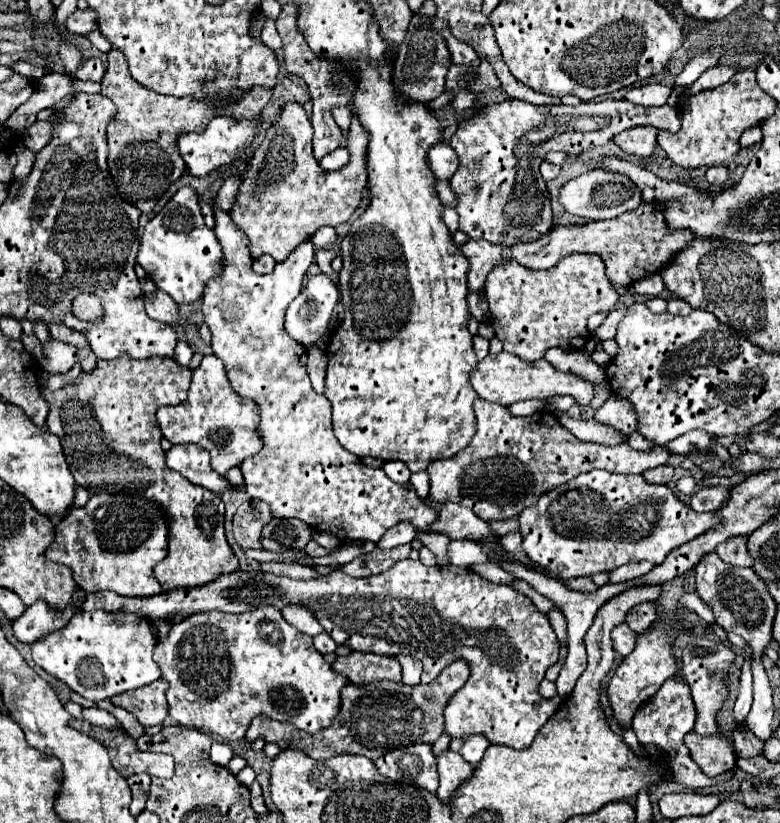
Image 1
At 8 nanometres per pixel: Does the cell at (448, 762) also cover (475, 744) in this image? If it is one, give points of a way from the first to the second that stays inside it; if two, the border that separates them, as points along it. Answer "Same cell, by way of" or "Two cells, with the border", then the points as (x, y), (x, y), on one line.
Two cells, with the border (448, 750), (458, 753), (458, 755), (461, 755), (468, 763), (470, 763), (470, 765), (475, 766)

